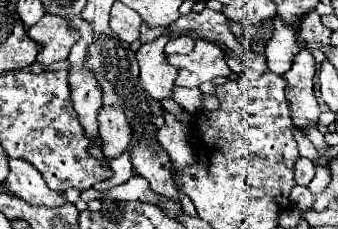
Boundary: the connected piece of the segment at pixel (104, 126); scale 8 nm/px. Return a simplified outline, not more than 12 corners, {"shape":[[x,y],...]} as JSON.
{"shape":[[119,108],[99,110],[103,152],[117,158],[131,142]]}

